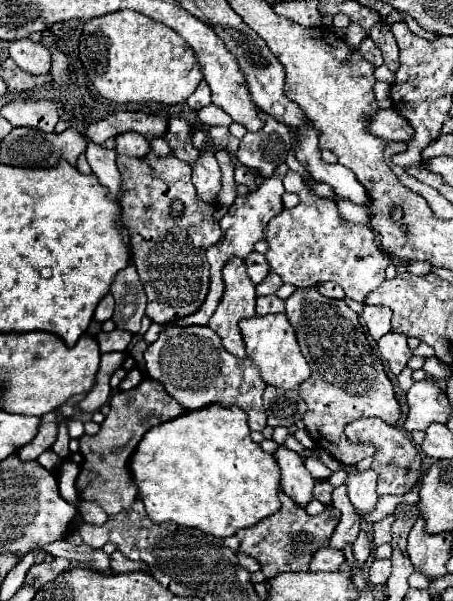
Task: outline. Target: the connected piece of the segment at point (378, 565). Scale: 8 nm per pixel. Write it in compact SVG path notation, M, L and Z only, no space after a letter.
M374 560L368 568L368 576L370 576L370 582L372 584L386 584L386 580L390 578L390 568L392 568L392 562L390 560Z

